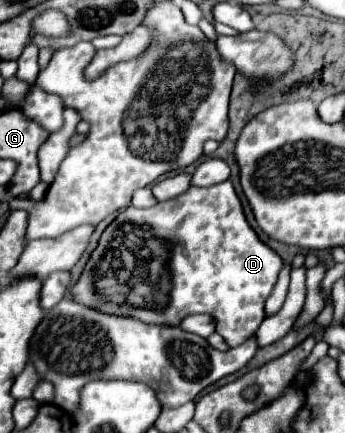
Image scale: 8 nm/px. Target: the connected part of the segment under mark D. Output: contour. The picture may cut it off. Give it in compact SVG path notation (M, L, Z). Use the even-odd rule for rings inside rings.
M224 181L212 187L190 187L180 197L156 203L150 209L126 207L124 211L120 211L118 217L102 233L100 243L86 263L80 281L72 287L72 295L74 301L94 307L102 313L136 317L146 323L178 325L188 315L208 313L216 319L218 333L224 337L224 341L230 347L236 347L248 341L248 337L252 337L264 321L264 303L278 279L280 267L282 261L278 253L258 239L256 231L244 217L240 199L234 193L232 183ZM108 265L116 265L116 269L128 269L128 279L124 281L124 285L128 285L124 287L126 295L106 297L102 291L102 283L98 289L96 273L104 273Z

